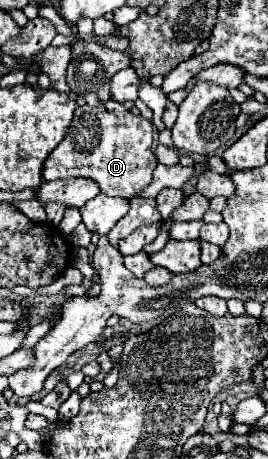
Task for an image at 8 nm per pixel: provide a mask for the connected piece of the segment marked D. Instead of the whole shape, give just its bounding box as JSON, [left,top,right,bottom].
[42,99,158,199]

